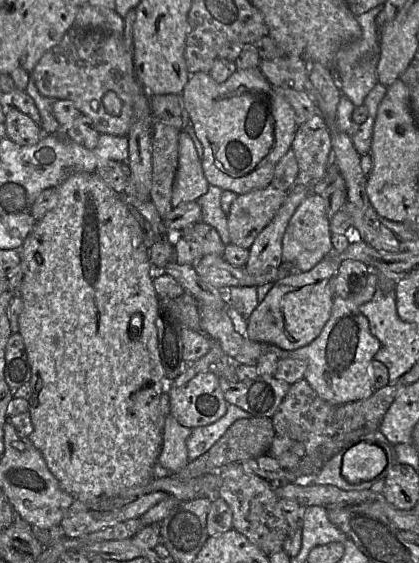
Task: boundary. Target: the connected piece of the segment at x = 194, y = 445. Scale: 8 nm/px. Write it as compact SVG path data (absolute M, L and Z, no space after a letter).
M228 404L226 413L219 420L192 429L186 441L189 462L206 453L236 420L250 417L253 415L236 405Z

